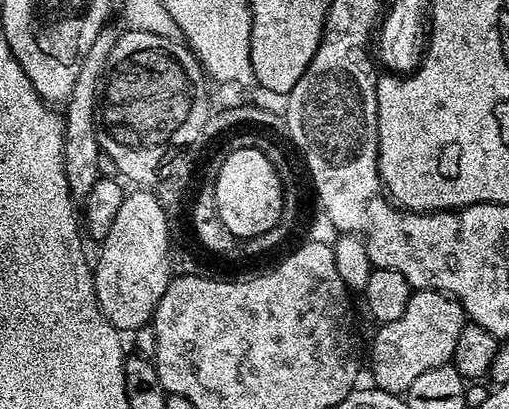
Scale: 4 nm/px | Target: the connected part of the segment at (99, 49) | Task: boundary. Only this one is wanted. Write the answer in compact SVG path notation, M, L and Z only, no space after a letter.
M106 26L99 30L95 42L91 42L91 50L87 50L87 58L83 58L83 66L79 66L79 78L75 78L75 86L69 99L63 104L65 137L63 138L63 162L67 174L67 186L74 201L83 202L87 194L91 194L91 186L101 179L98 157L101 143L97 137L97 102L99 89L103 83L105 67L111 58L111 50L115 50L118 29Z

